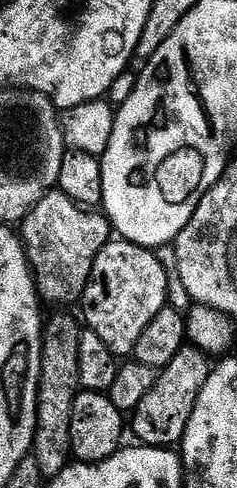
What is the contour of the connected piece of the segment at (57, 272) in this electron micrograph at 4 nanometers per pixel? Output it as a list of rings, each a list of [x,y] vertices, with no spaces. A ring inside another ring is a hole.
[[[60,190],[50,191],[39,199],[28,216],[34,235],[30,244],[28,240],[28,259],[41,295],[54,304],[66,304],[69,300],[77,301],[85,292],[100,250],[112,239],[112,225],[101,211],[87,210]]]

